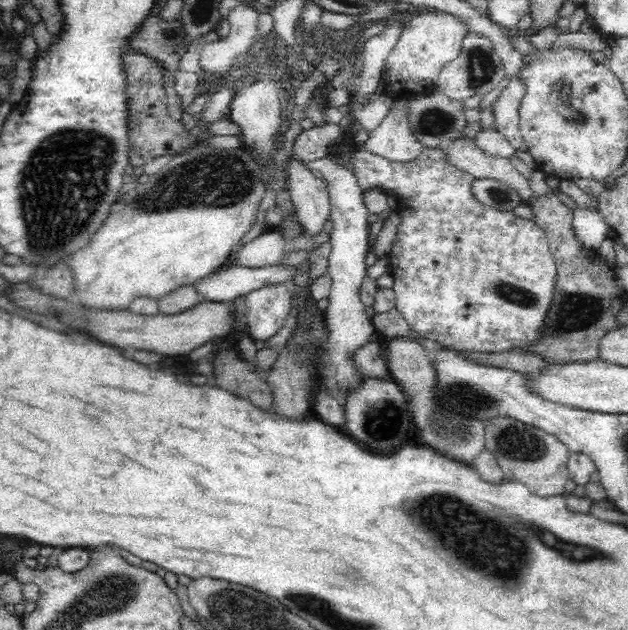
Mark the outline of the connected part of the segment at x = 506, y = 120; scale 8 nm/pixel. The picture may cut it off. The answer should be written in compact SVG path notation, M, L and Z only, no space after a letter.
M518 79L509 81L509 84L501 91L499 98L492 104L493 128L500 132L516 150L528 151L521 129L519 129L519 109L523 97L523 82Z

